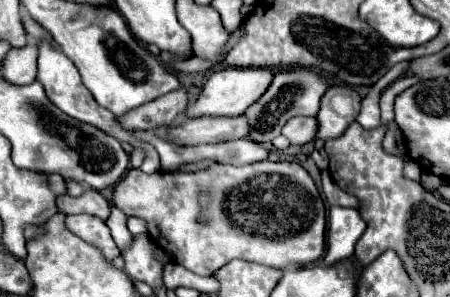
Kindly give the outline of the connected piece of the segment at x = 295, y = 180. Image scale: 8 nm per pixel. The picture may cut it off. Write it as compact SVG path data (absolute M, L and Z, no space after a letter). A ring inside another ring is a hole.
M260 160L246 166L212 164L210 168L196 172L154 172L144 174L142 170L130 170L114 188L114 206L118 206L126 216L138 216L146 220L148 233L153 239L160 234L170 242L170 250L178 264L200 276L212 276L218 268L234 258L286 268L288 264L310 264L322 258L326 248L326 208L312 176L298 162L270 162ZM200 190L212 194L208 206L210 220L206 224L198 222L200 214Z

